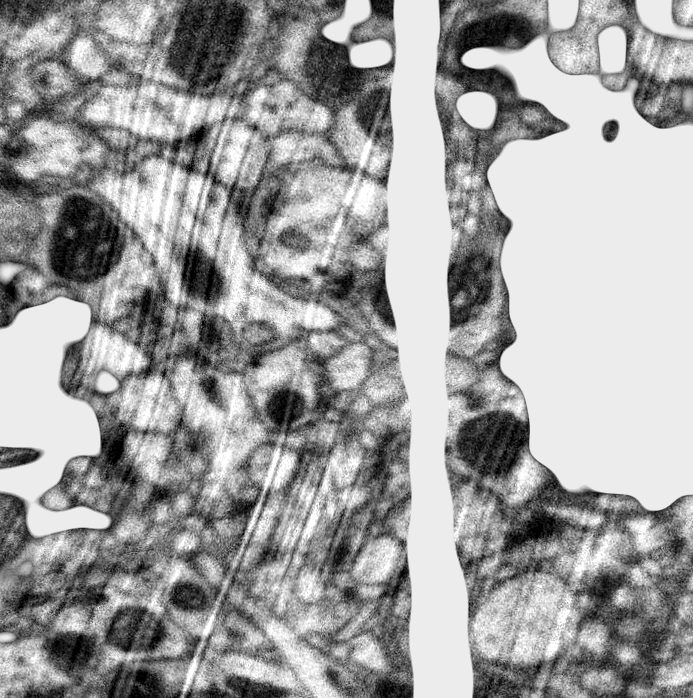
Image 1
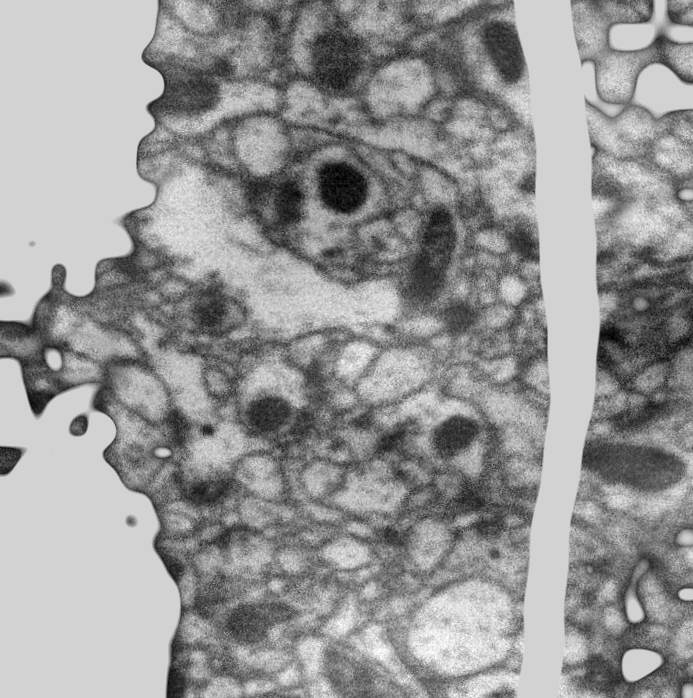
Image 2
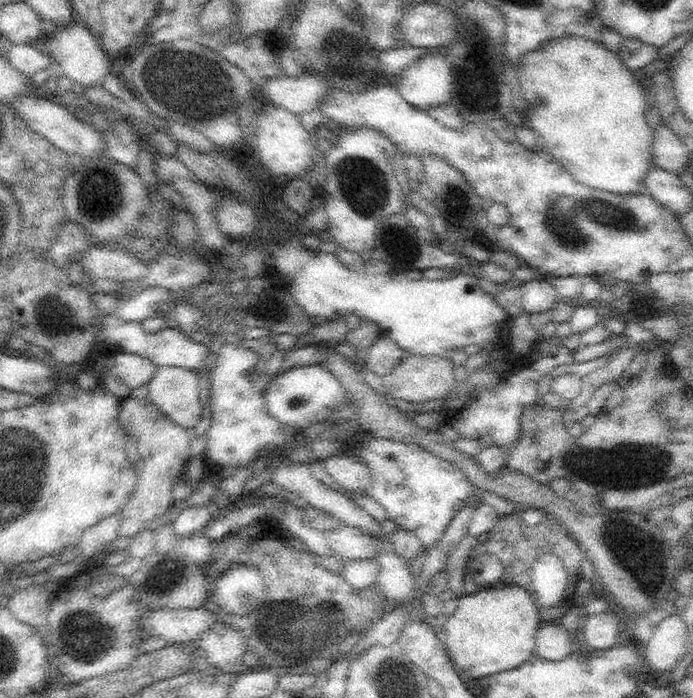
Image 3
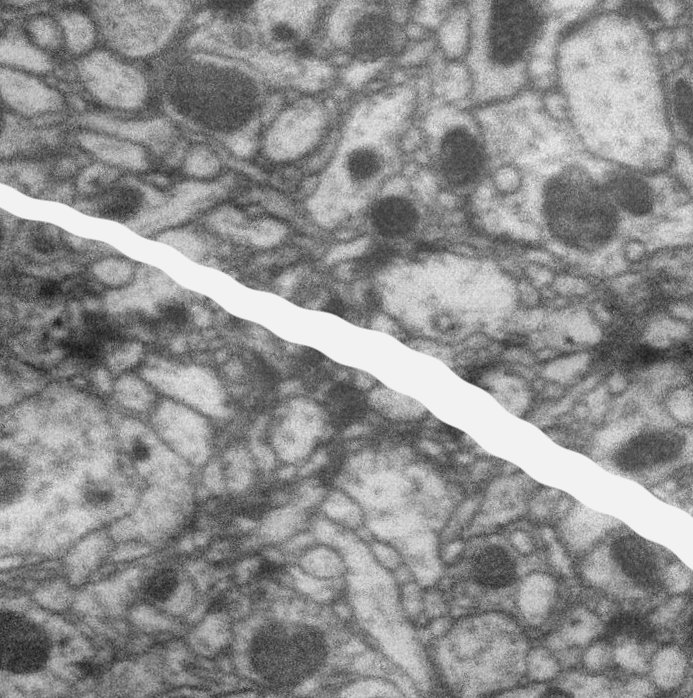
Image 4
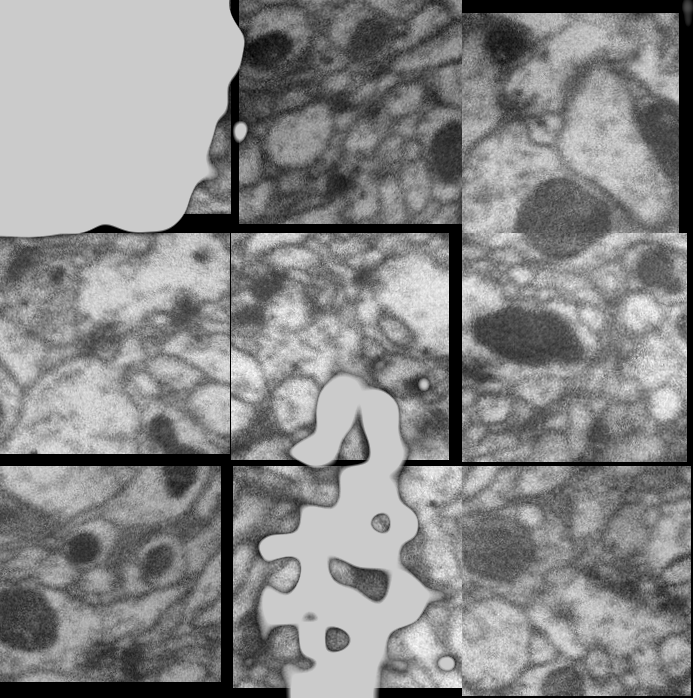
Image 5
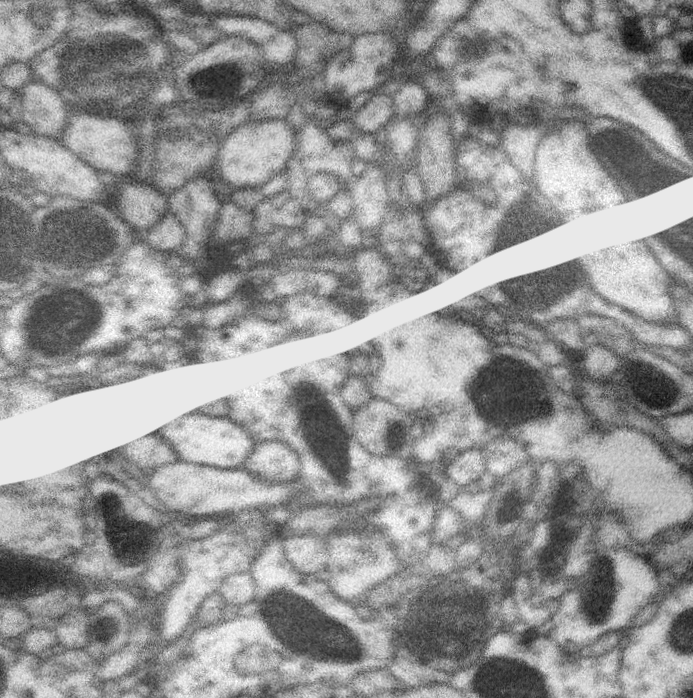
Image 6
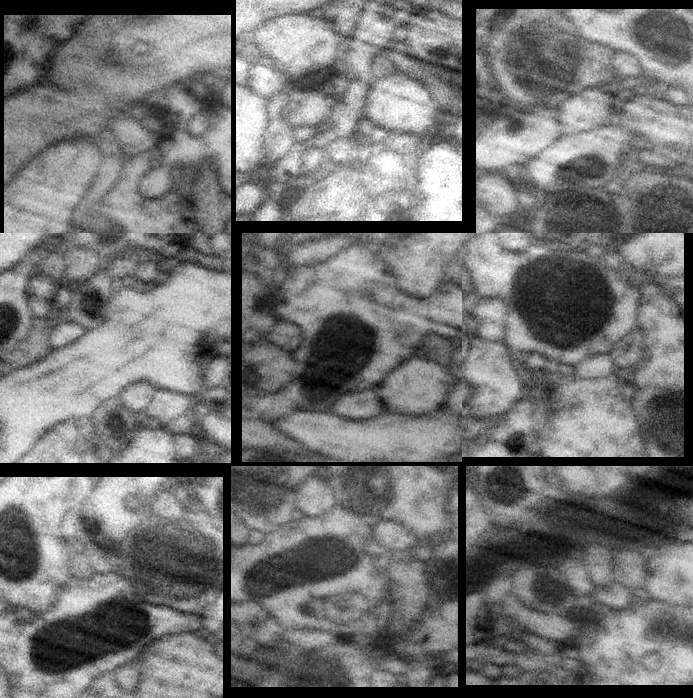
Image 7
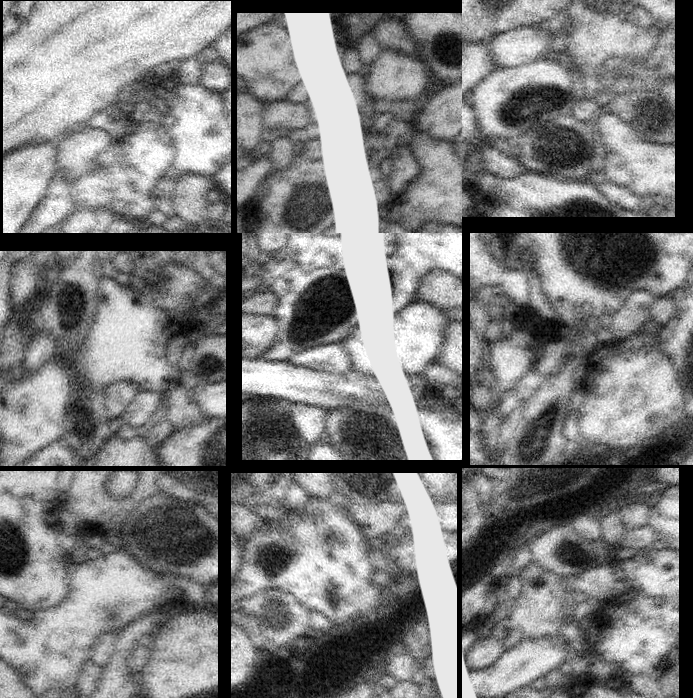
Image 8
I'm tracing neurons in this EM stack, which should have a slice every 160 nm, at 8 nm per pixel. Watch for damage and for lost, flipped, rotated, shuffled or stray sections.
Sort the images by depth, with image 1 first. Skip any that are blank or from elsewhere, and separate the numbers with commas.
1, 2, 3, 4, 5, 6, 7, 8

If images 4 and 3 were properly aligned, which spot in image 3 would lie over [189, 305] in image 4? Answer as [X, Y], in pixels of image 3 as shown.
[220, 291]

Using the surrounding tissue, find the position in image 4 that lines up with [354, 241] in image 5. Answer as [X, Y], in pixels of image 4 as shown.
[379, 221]

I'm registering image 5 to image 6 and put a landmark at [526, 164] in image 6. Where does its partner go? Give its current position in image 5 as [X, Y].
[560, 150]

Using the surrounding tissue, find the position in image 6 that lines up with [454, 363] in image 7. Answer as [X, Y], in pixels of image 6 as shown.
[198, 420]

